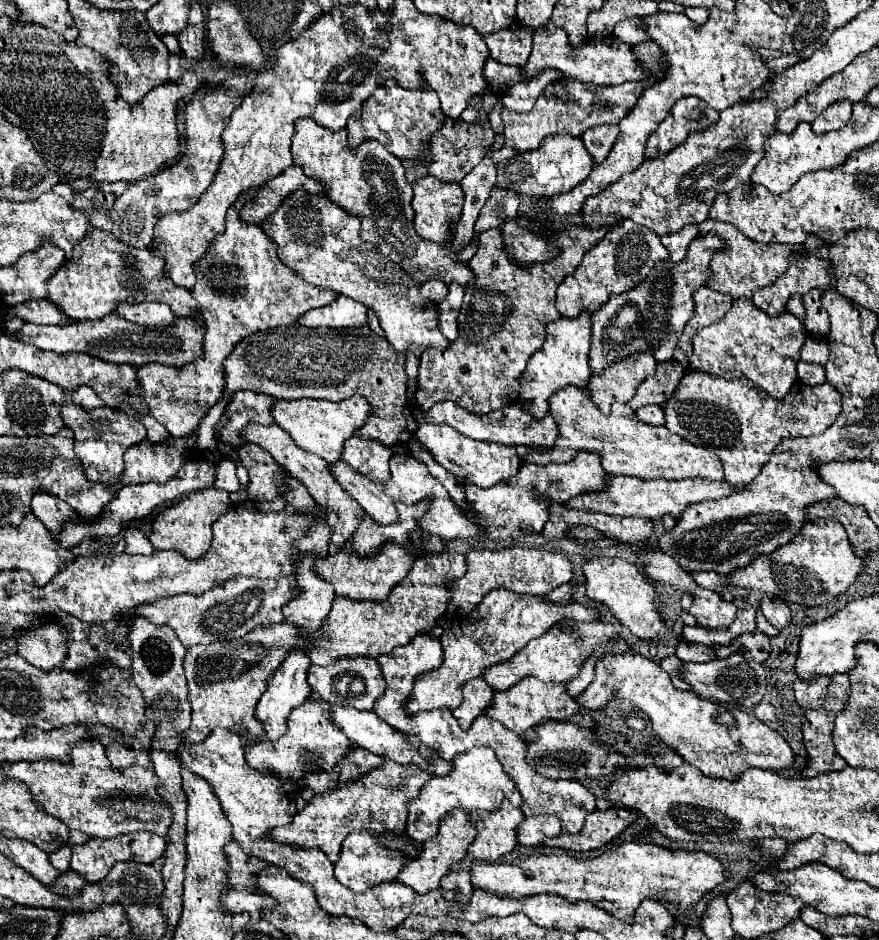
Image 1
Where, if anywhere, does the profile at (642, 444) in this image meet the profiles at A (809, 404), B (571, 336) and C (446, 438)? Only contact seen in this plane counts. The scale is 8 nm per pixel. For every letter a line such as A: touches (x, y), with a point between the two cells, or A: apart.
A: touches (700, 446)
B: touches (557, 392)
C: touches (518, 454)

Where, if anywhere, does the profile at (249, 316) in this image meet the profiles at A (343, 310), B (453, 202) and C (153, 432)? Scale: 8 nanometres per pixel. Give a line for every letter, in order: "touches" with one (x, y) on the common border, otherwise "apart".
A: touches (316, 308)
B: apart
C: touches (161, 423)

